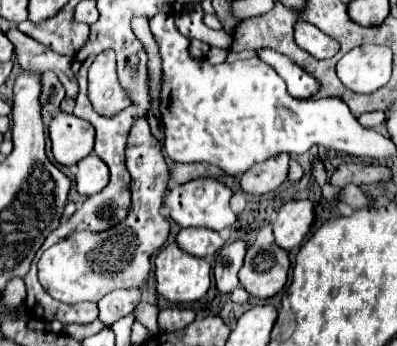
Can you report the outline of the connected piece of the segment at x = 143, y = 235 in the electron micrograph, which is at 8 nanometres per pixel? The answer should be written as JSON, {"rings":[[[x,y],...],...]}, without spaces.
{"rings":[[[138,117],[130,129],[126,145],[126,167],[132,175],[132,209],[128,217],[102,233],[72,233],[64,241],[46,249],[38,261],[38,279],[42,287],[46,291],[56,291],[56,299],[62,303],[96,303],[114,289],[140,287],[148,279],[150,257],[168,239],[170,223],[162,217],[160,207],[170,169],[164,161],[162,143],[156,141],[150,133],[146,117]]]}

